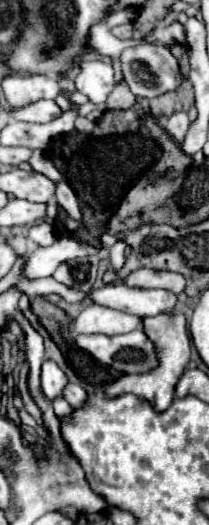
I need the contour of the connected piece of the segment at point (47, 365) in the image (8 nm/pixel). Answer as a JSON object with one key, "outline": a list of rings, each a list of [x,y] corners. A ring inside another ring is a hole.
{"outline":[[[45,361],[43,369],[41,369],[41,385],[43,385],[43,393],[49,399],[57,399],[63,397],[63,389],[69,383],[67,375],[59,369],[59,365],[55,361]]]}

